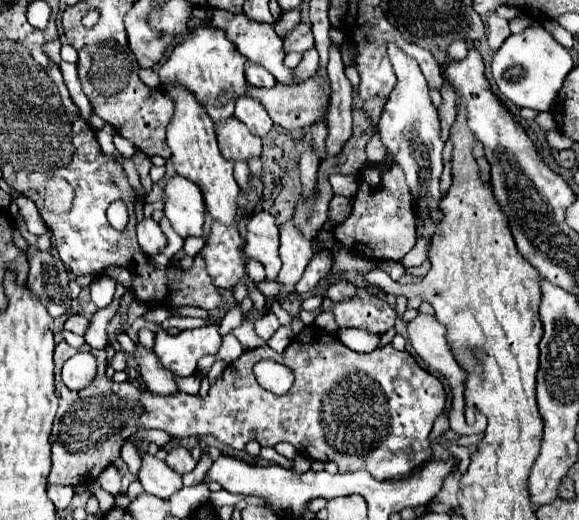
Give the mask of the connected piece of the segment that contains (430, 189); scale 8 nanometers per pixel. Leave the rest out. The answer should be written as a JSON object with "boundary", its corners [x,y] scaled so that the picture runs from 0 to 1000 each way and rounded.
{"boundary":[[[674,85],[674,115],[687,146],[687,162],[674,177],[674,188],[663,204],[653,246],[667,288],[680,292],[680,300],[687,304],[687,315],[694,315],[694,327],[701,335],[701,350],[712,369],[715,412],[722,427],[718,442],[729,458],[746,462],[746,454],[756,446],[756,423],[750,423],[743,408],[760,404],[756,392],[763,388],[763,369],[756,354],[763,335],[763,285],[767,285],[767,273],[760,265],[760,231],[739,185],[739,165],[722,131],[722,119],[694,104],[694,96],[684,92],[680,85]]]}

